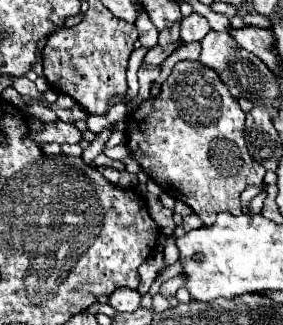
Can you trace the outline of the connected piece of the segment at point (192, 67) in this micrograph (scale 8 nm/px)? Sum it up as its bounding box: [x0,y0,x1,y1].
[126,60,266,226]

